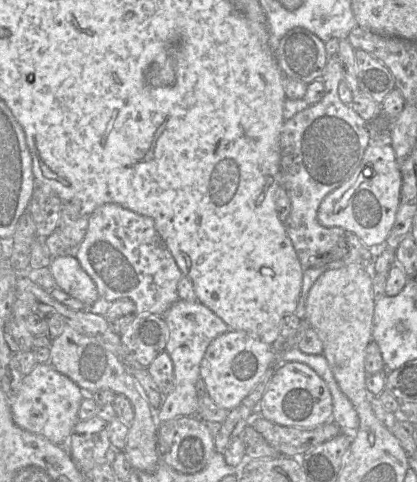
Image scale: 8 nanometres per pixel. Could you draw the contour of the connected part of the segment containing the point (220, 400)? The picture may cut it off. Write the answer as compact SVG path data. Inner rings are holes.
M229 330L216 337L207 347L200 363L200 377L208 396L229 411L242 403L277 357L274 345L252 338L245 331Z

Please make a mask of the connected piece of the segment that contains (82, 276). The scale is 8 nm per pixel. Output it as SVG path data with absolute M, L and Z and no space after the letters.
M74 253L52 258L49 268L57 288L81 301L88 308L98 304L96 285L81 267Z

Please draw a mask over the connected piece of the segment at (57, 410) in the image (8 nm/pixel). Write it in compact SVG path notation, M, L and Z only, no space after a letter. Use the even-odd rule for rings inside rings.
M38 363L29 374L22 377L20 389L17 396L11 401L10 409L14 422L20 428L43 436L54 444L64 446L79 420L78 411L82 400L81 388L75 382L58 372L50 363Z

